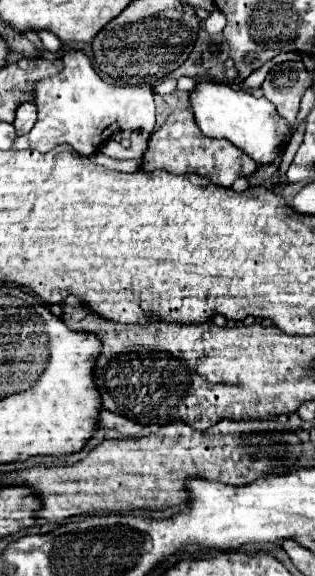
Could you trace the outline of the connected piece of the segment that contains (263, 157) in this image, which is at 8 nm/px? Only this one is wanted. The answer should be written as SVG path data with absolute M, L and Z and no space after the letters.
M200 78L190 92L190 108L204 136L224 138L244 150L258 164L270 164L282 148L284 134L290 126L278 116L274 104L266 98L254 98L244 90L234 90L228 84L218 84L210 78Z

